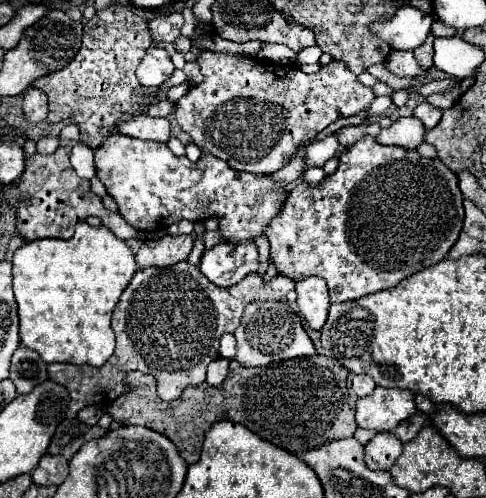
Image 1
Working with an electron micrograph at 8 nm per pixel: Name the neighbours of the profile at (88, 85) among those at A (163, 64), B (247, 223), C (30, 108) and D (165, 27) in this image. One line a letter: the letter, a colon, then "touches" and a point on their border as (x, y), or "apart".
A: touches (138, 63)
B: touches (103, 140)
C: touches (46, 96)
D: touches (150, 33)

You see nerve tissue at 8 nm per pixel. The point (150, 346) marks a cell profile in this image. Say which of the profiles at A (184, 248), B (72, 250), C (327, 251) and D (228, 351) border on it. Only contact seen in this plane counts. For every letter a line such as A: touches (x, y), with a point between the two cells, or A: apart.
A: touches (162, 267)
B: touches (111, 329)
C: touches (286, 277)
D: touches (220, 339)

